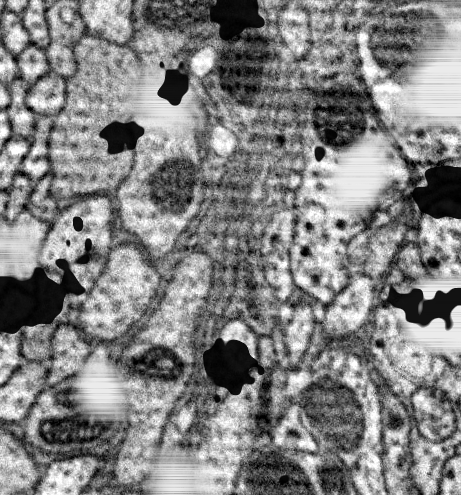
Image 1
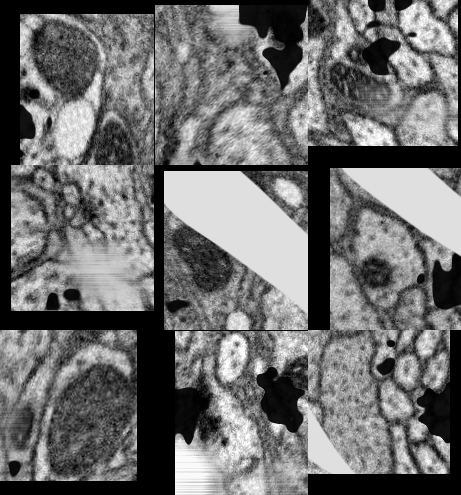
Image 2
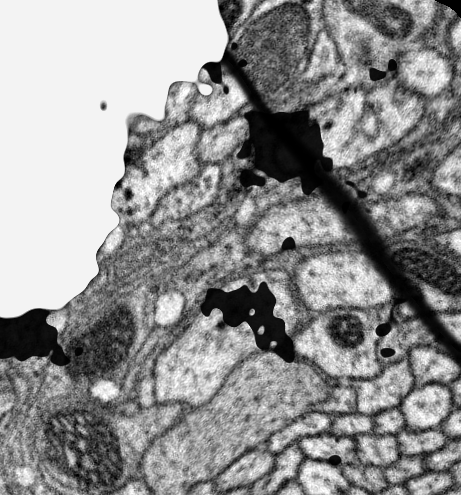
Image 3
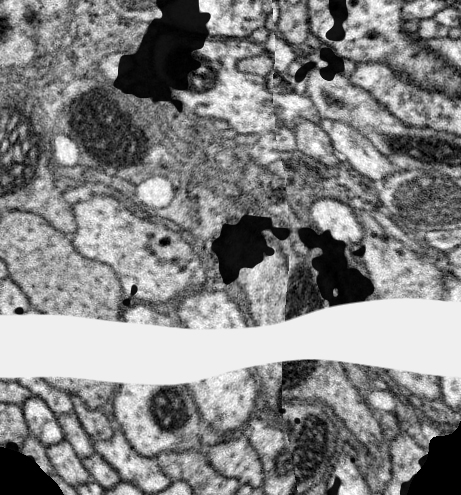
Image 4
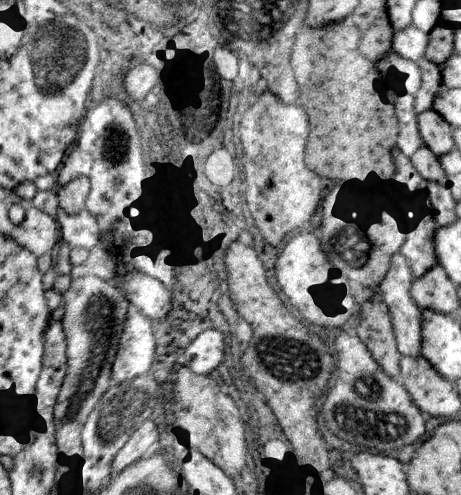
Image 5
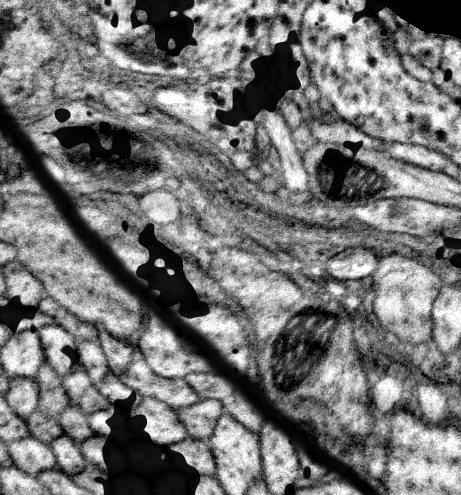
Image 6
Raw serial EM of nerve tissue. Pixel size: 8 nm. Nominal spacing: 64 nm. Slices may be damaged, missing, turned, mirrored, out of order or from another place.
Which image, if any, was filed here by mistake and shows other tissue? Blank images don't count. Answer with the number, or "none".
none

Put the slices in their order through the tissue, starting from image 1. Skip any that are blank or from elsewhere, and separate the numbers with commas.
1, 2, 3, 4, 5, 6

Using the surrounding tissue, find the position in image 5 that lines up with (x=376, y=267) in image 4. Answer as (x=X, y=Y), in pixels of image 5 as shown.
(x=222, y=397)

